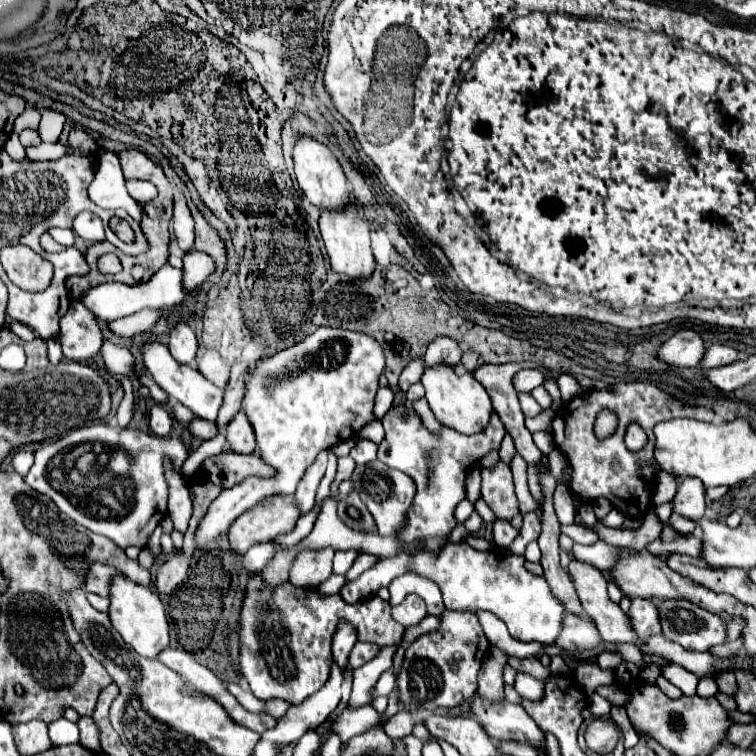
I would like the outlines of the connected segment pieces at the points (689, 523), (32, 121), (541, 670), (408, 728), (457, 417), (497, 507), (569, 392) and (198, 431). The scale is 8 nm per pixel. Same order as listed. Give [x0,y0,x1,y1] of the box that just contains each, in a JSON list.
[[668,514,696,532],[14,104,40,132],[508,656,550,680],[382,710,424,739],[422,364,492,434],[482,460,520,520],[558,374,581,402],[190,418,218,440]]

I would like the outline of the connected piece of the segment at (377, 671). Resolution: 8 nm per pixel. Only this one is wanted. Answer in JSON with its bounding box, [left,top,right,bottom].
[348,646,397,710]

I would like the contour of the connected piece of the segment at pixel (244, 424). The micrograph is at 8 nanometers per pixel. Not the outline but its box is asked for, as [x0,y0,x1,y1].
[228,410,256,454]

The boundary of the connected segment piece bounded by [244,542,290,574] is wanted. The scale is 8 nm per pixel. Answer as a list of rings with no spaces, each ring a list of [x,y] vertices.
[[[258,542],[244,554],[244,570],[252,574],[254,570],[264,568],[280,550],[290,550],[290,546],[280,546],[274,542]]]

